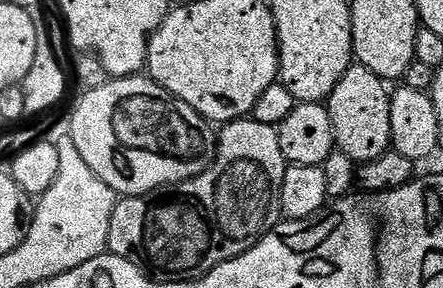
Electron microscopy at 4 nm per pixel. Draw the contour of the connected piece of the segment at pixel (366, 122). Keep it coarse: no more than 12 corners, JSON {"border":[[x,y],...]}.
{"border":[[354,65],[327,106],[341,151],[358,165],[393,146],[391,91]]}

